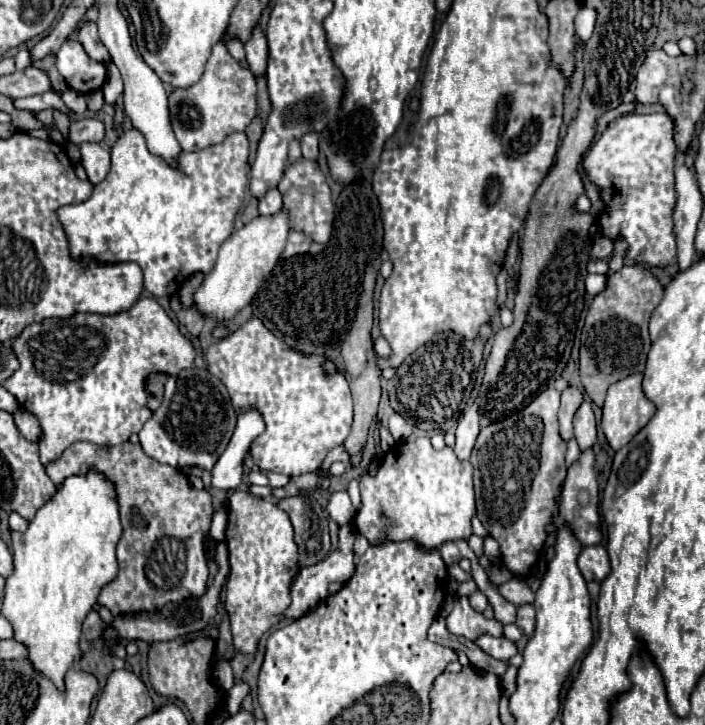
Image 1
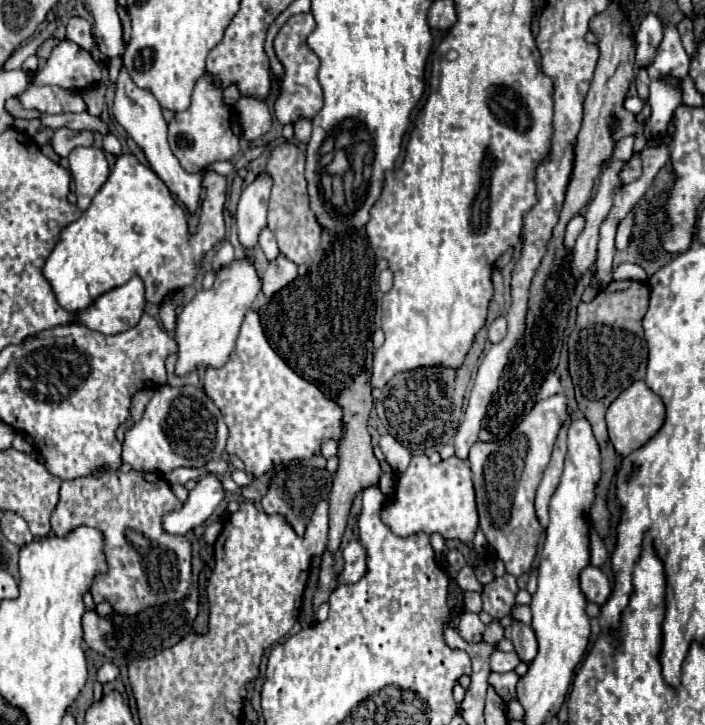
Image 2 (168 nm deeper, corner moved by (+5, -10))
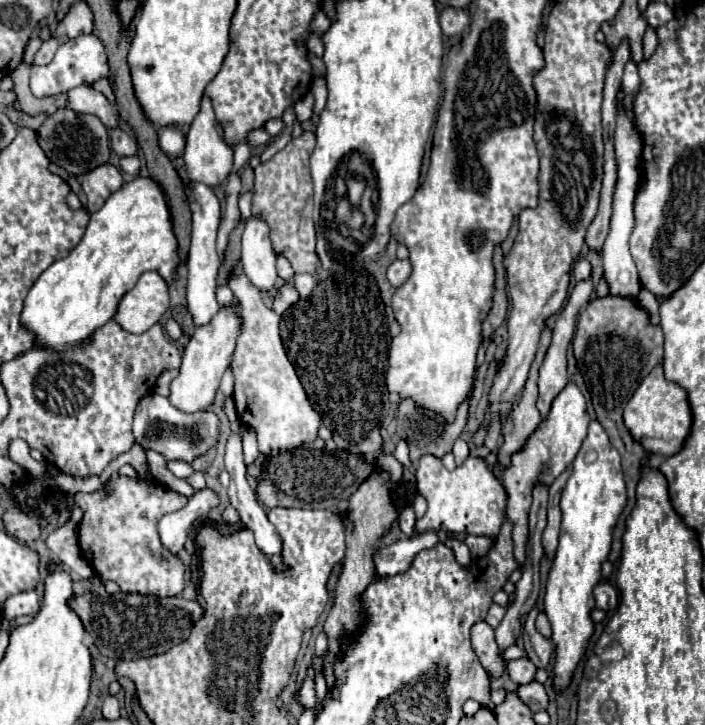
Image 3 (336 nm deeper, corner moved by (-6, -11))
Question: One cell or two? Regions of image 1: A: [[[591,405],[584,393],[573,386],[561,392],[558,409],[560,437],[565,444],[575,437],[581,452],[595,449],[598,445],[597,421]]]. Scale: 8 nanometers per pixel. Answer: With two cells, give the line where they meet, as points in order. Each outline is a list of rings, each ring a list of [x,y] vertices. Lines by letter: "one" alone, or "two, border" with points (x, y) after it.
A: two, border (586, 398), (574, 412), (571, 421), (574, 436)

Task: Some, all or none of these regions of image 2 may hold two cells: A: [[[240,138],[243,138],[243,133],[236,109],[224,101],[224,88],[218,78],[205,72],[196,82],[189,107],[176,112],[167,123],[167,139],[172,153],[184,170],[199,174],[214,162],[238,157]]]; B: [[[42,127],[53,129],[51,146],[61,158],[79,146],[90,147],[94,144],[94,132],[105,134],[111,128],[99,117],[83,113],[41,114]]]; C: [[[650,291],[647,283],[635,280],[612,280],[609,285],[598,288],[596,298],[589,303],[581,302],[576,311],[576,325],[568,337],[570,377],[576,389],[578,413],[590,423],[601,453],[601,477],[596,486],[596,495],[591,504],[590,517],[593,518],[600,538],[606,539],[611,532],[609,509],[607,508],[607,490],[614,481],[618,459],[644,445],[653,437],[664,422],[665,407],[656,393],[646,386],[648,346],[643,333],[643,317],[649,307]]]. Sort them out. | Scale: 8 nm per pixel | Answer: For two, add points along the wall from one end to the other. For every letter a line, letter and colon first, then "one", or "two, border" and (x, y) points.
A: one
B: two, border (53, 130), (56, 127), (66, 126), (74, 130), (87, 129), (93, 132)
C: two, border (642, 380), (632, 382), (607, 407), (604, 413), (608, 443), (618, 458)

